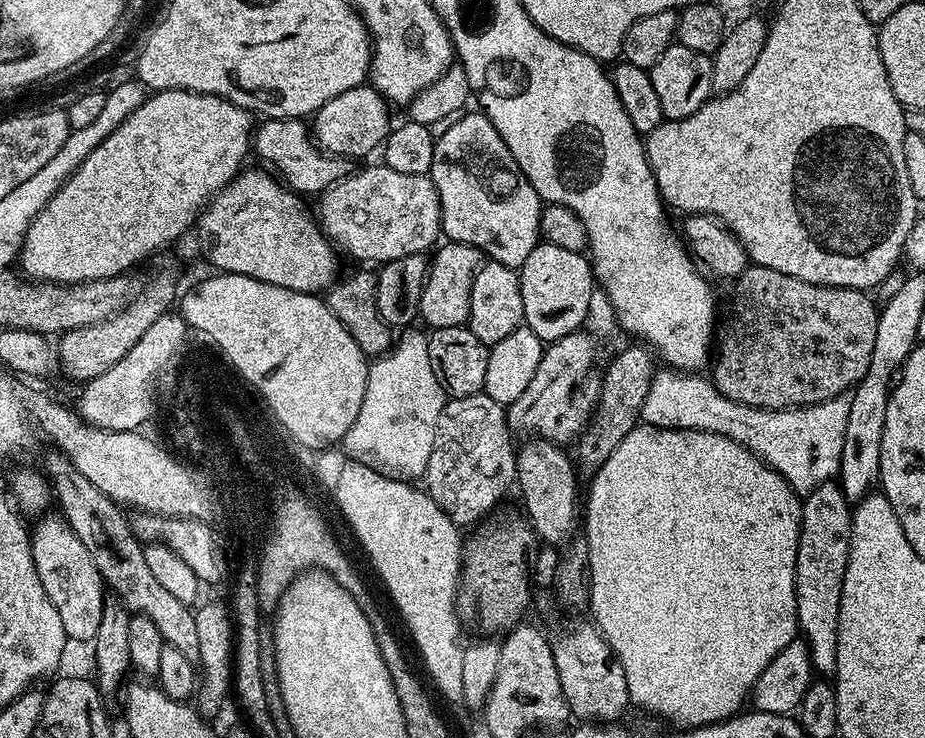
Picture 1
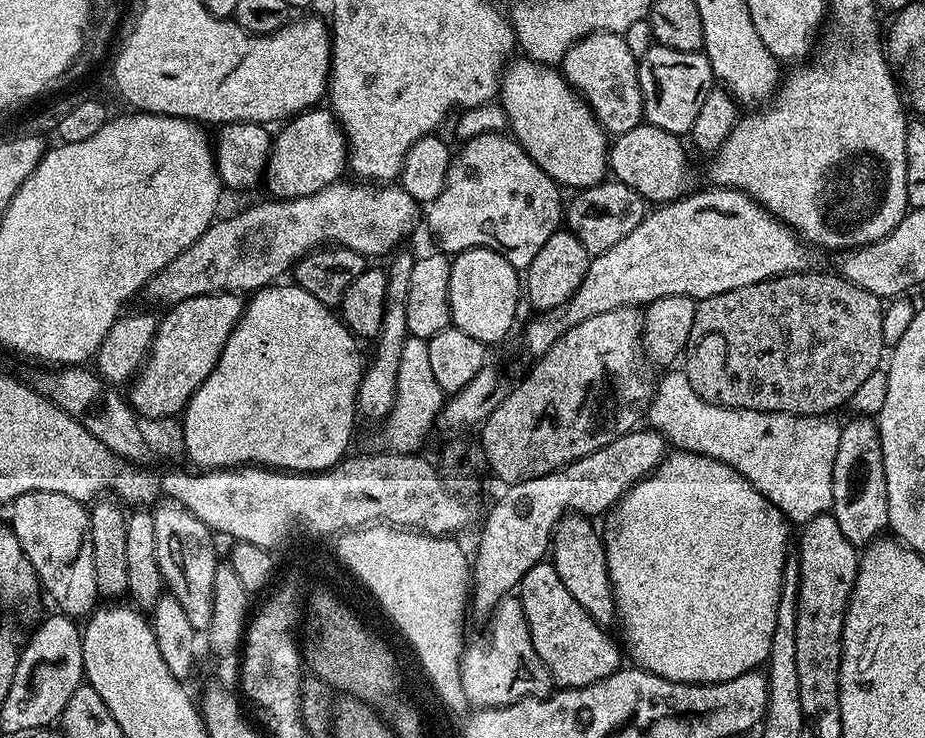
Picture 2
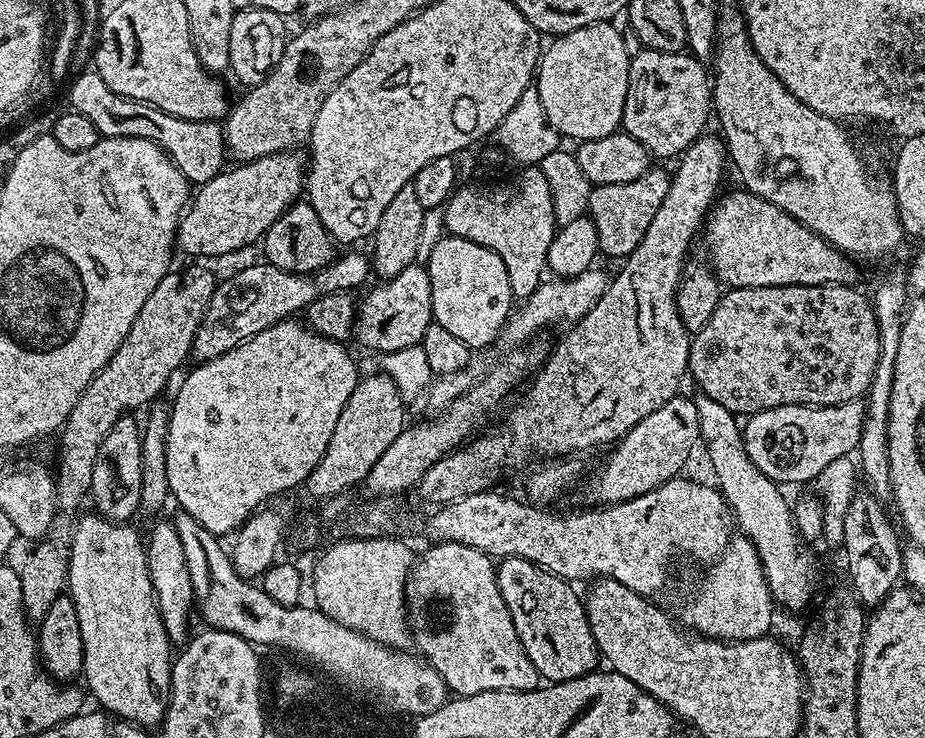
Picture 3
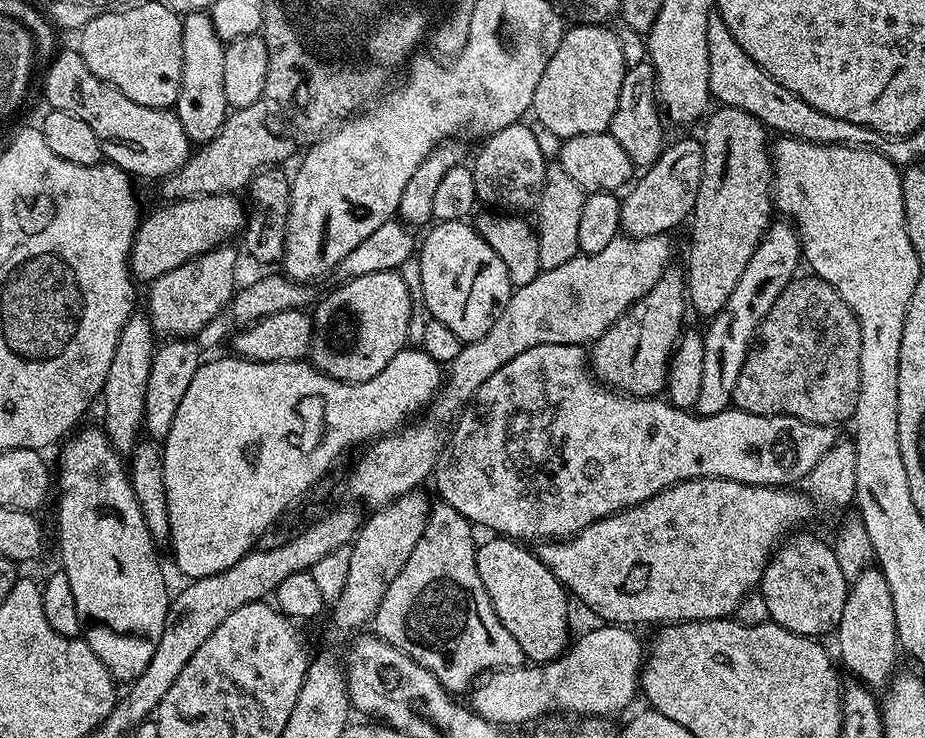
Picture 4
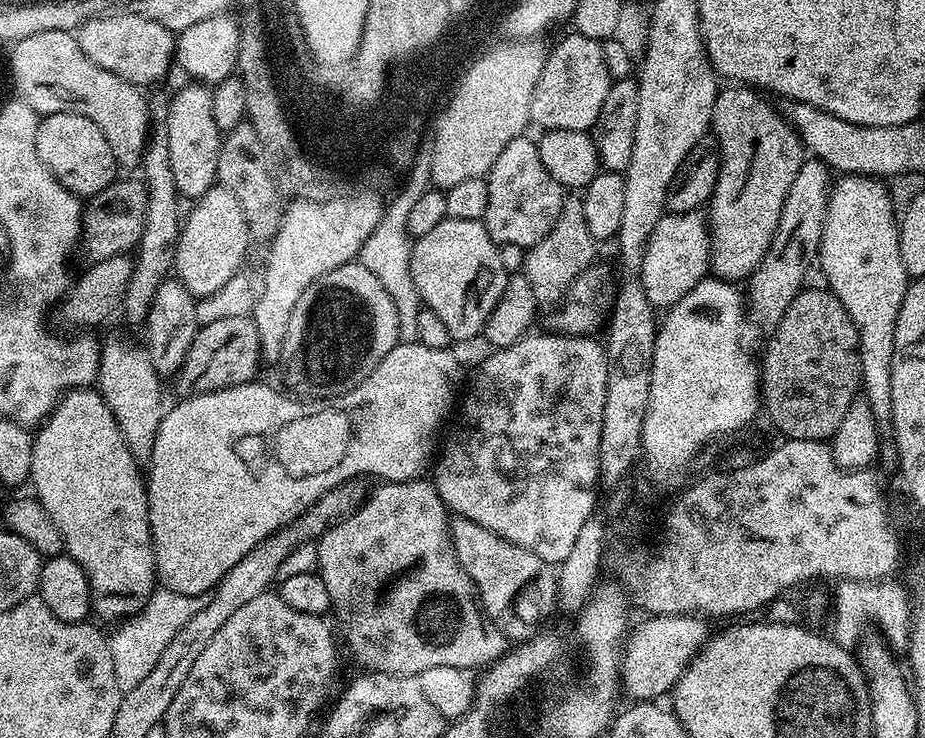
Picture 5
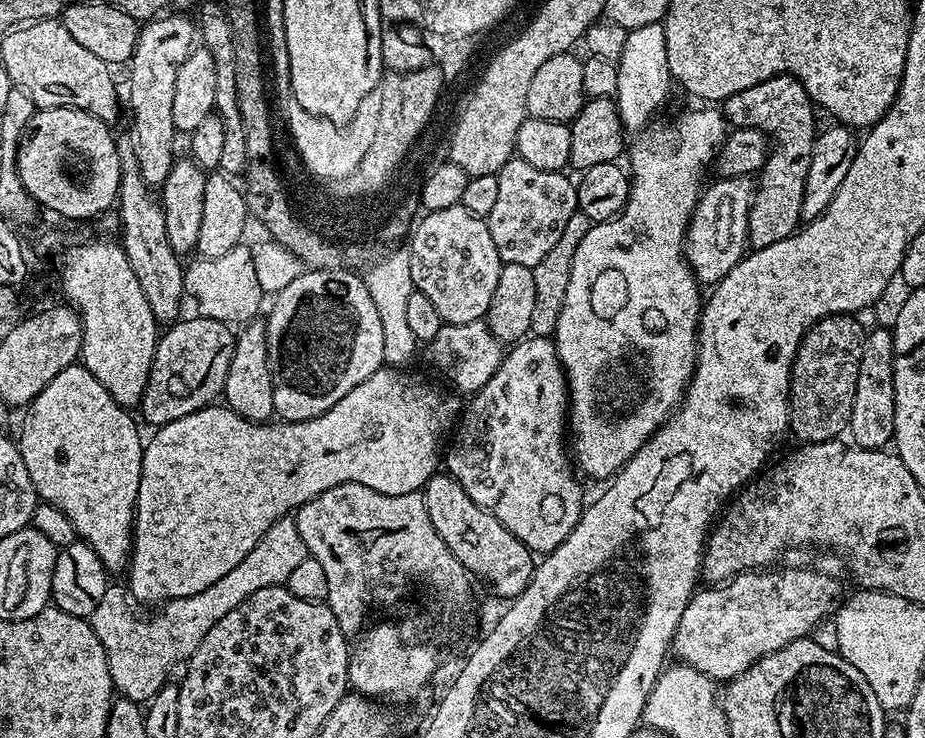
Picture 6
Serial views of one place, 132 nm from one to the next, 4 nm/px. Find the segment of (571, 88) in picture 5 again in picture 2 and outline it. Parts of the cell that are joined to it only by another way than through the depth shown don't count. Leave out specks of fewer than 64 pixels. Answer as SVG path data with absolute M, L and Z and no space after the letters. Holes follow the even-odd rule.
M591 32L566 50L562 75L568 85L588 103L600 127L615 138L634 130L644 120L642 90L638 82L638 57L630 54L623 35L618 32Z

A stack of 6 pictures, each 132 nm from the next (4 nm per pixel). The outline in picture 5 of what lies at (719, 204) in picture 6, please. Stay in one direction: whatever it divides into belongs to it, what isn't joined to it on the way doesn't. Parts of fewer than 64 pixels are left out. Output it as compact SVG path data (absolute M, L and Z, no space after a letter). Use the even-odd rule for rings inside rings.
M699 211L673 212L666 214L654 226L648 245L644 248L644 261L640 267L639 278L644 283L646 298L657 310L667 310L678 303L700 280L709 275L708 259L712 237L708 221Z

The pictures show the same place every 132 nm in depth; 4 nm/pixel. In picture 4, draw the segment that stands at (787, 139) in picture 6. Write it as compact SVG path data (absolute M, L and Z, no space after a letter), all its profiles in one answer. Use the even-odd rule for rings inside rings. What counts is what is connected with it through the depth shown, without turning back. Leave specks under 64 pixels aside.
M723 106L715 110L703 121L702 182L690 217L692 241L686 267L686 300L691 311L703 318L718 315L726 306L726 298L738 286L742 270L774 219L769 129L746 110Z

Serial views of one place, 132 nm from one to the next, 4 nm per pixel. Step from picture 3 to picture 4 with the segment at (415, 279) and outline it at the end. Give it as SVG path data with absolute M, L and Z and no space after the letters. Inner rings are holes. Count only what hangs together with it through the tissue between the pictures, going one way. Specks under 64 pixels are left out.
M374 272L362 274L362 278L345 280L333 292L324 296L320 305L315 305L316 312L312 318L312 346L310 349L310 363L320 372L330 378L341 380L347 384L361 384L367 380L375 380L380 372L389 371L392 359L405 351L409 343L408 331L412 328L412 300L414 293L406 286L403 275L395 272Z

